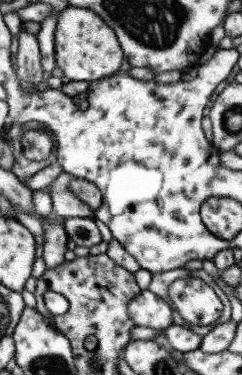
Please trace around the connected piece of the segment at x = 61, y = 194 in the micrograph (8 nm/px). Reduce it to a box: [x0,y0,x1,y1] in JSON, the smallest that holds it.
[46,171,93,218]

